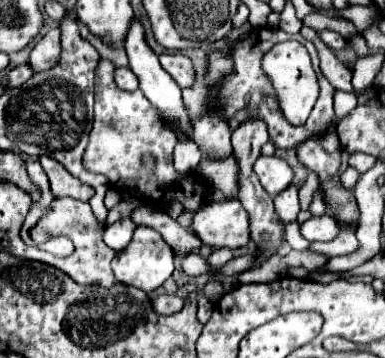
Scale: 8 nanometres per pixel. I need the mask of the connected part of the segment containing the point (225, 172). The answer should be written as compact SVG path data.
M233 156L227 158L227 162L211 162L209 158L203 158L199 172L203 172L207 178L211 178L213 186L223 190L223 194L227 198L231 198L235 194L235 190L239 186L235 186L235 162Z

